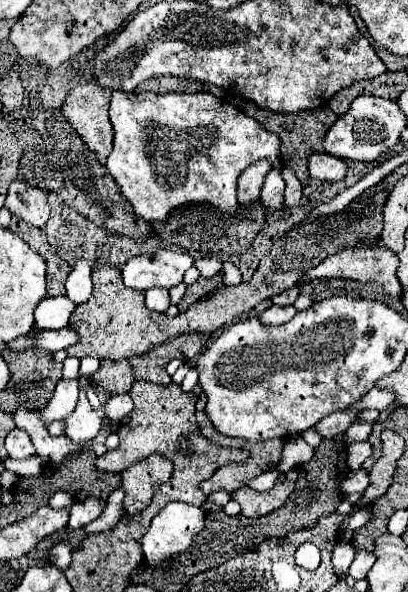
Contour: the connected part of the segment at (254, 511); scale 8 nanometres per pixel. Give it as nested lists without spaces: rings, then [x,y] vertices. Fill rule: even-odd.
[[[290,472],[290,476],[280,478],[272,490],[258,492],[258,490],[252,490],[250,486],[242,486],[230,496],[240,504],[244,516],[250,516],[250,518],[264,516],[286,502],[286,498],[294,490],[294,482],[296,482],[296,472]]]

